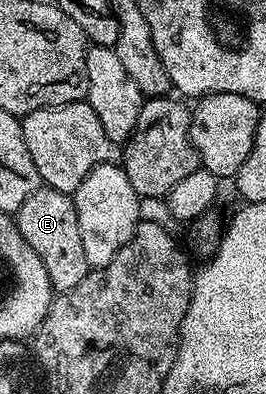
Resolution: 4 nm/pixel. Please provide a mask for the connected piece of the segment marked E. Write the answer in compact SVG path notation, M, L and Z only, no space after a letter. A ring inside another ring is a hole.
M40 185L32 197L20 205L16 220L20 233L43 262L45 276L51 279L55 292L70 291L80 285L80 281L84 281L86 272L91 268L84 257L84 245L80 242L80 221L76 221L73 195L65 195L62 191Z

